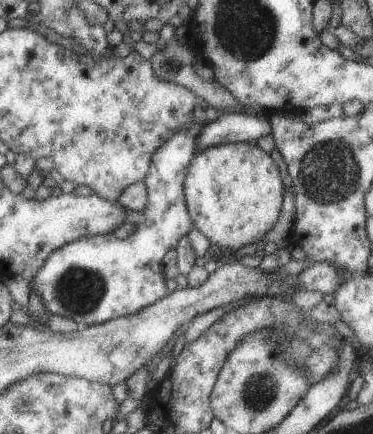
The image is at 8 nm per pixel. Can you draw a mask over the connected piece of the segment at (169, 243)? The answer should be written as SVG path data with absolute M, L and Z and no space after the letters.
M193 122L192 127L179 129L154 151L148 176L143 180L147 186L147 207L142 211L146 222L140 223L135 233L125 239L114 234L92 235L70 241L50 255L31 288L50 312L85 328L132 316L168 294L162 258L194 228L185 199L185 176L196 153L195 140L200 129Z

